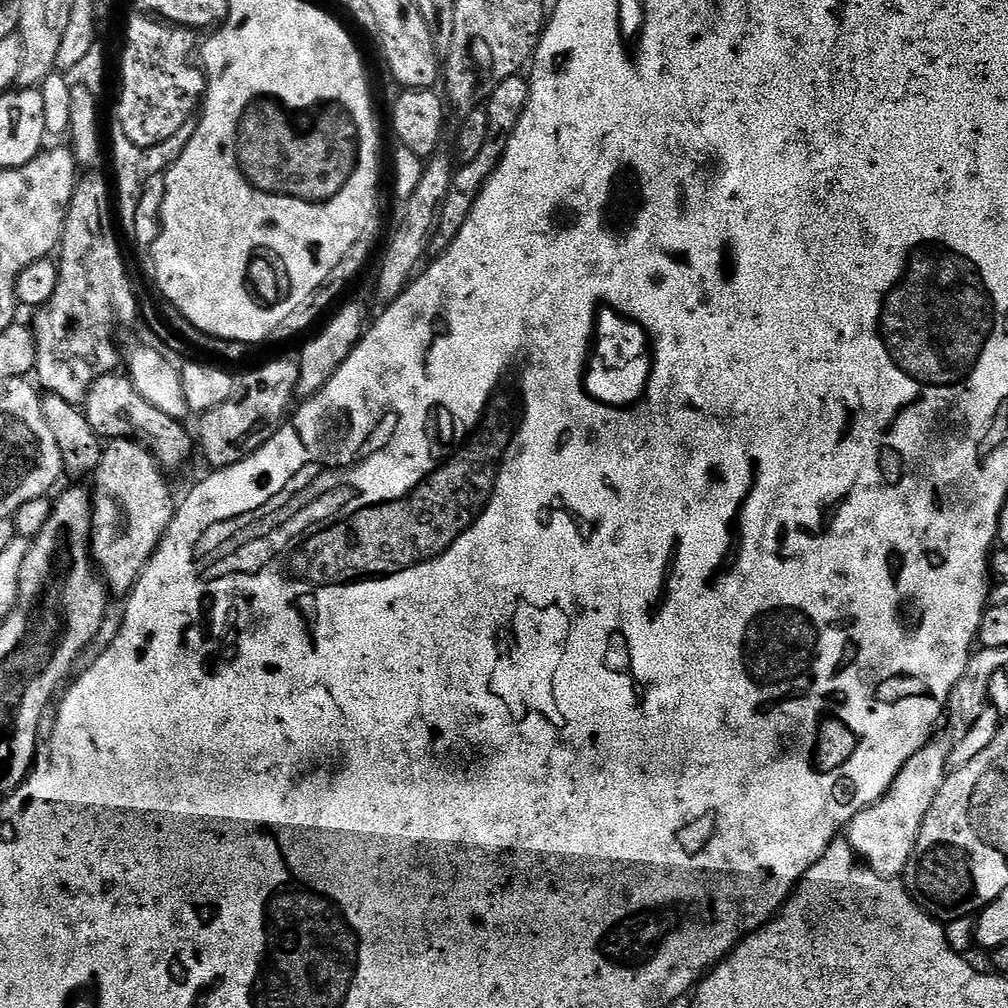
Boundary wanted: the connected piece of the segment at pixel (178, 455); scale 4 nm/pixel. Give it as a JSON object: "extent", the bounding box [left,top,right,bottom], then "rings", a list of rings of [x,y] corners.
{"extent":[82,374,194,469],"rings":[[[113,374],[97,380],[82,405],[82,411],[99,436],[109,441],[135,438],[156,457],[161,469],[180,468],[191,458],[192,452],[194,456],[193,433],[191,436],[181,421],[170,418],[170,414],[162,414],[162,410],[146,402],[146,398],[134,390],[127,375]]]}

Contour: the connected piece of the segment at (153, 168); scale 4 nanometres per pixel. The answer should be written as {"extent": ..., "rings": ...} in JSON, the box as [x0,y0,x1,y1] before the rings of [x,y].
{"extent":[112,115,199,236],"rings":[[[189,115],[184,119],[180,130],[160,142],[160,144],[152,147],[138,147],[132,143],[127,136],[124,136],[119,130],[113,131],[112,144],[114,146],[114,170],[116,172],[116,180],[114,176],[114,204],[116,207],[116,216],[121,231],[132,236],[138,230],[138,210],[140,208],[140,194],[144,186],[144,178],[159,177],[163,175],[171,166],[181,157],[182,151],[186,150],[186,146],[190,144],[194,138],[195,131],[198,130],[199,117],[197,115]]]}

